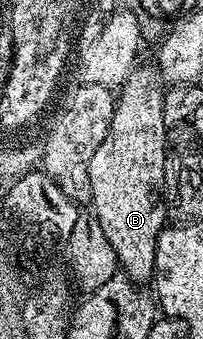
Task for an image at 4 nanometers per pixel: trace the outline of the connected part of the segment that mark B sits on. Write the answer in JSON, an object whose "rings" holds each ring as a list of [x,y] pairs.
{"rings":[[[135,68],[120,86],[115,100],[117,110],[107,139],[99,143],[99,151],[91,158],[91,209],[107,234],[107,243],[115,249],[117,264],[125,276],[145,283],[154,276],[157,237],[167,225],[163,200],[167,126],[163,119],[163,82],[158,70]]]}

